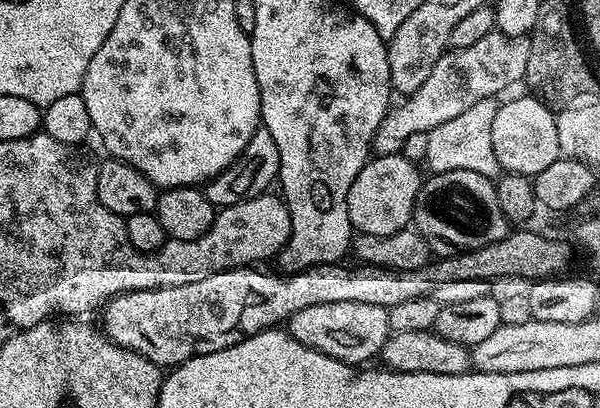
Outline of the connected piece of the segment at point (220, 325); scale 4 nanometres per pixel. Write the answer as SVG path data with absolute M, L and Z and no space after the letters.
M519 228L496 243L443 257L422 269L388 269L365 263L353 269L347 263L335 263L308 265L291 272L294 273L291 277L273 277L270 273L261 273L258 270L261 268L243 267L208 275L208 279L199 279L196 283L184 283L184 287L121 293L102 306L100 328L112 343L159 367L173 367L193 357L232 347L265 329L281 326L289 322L296 311L304 311L304 307L313 307L316 303L372 303L391 309L407 299L433 294L440 283L458 279L484 279L494 283L497 277L527 277L527 282L533 283L565 274L569 270L566 268L570 265L571 246L528 230Z

